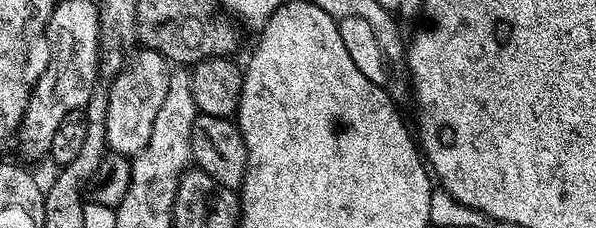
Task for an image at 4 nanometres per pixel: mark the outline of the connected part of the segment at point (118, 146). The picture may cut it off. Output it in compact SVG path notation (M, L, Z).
M138 49L125 63L111 88L111 100L107 106L105 144L112 153L132 156L143 148L147 148L147 140L151 140L151 128L155 128L155 116L159 116L159 107L163 105L163 99L167 97L170 73L169 59L154 50Z

